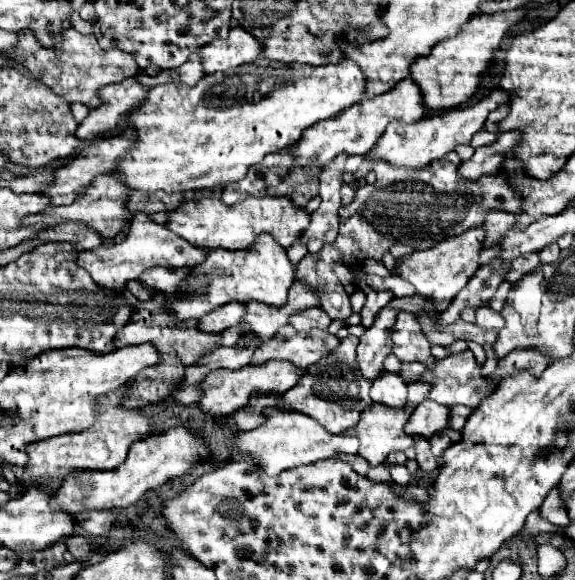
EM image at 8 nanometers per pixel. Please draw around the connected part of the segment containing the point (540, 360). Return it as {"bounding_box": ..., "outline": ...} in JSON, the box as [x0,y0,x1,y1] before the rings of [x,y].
{"bounding_box":[491,349,551,383],"outline":[[[513,349],[497,363],[497,369],[491,375],[491,381],[499,383],[501,379],[509,377],[513,371],[519,371],[519,369],[527,369],[527,371],[533,371],[533,375],[541,375],[541,371],[545,371],[549,363],[551,363],[549,355],[537,349]]]}

